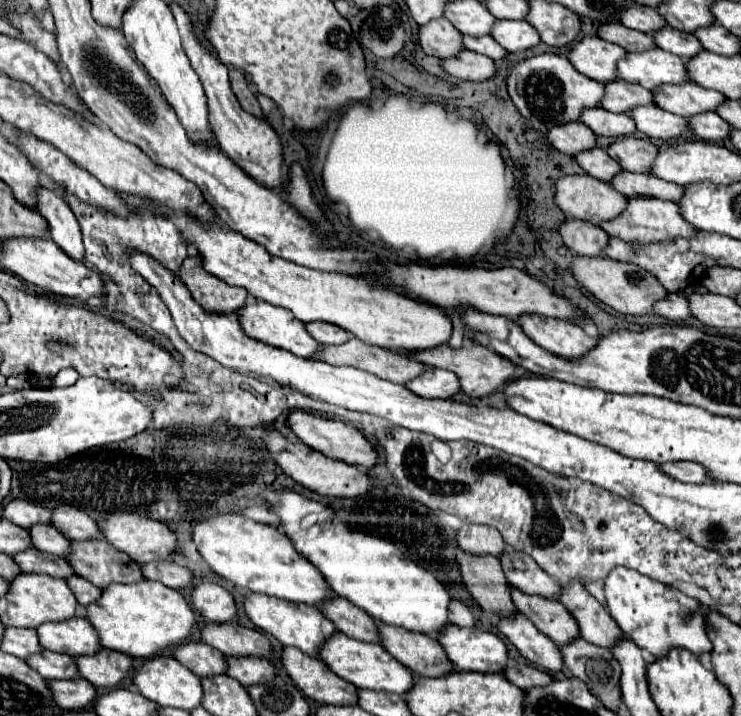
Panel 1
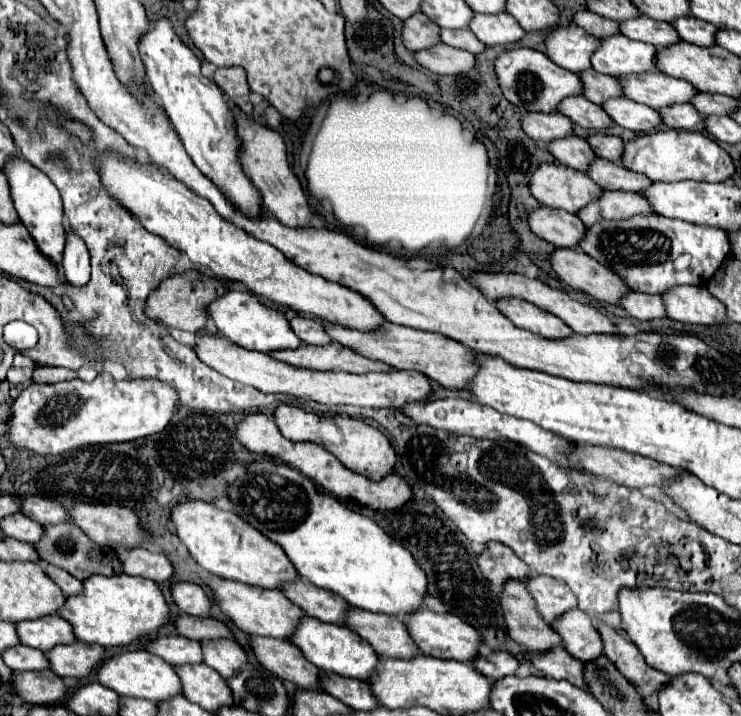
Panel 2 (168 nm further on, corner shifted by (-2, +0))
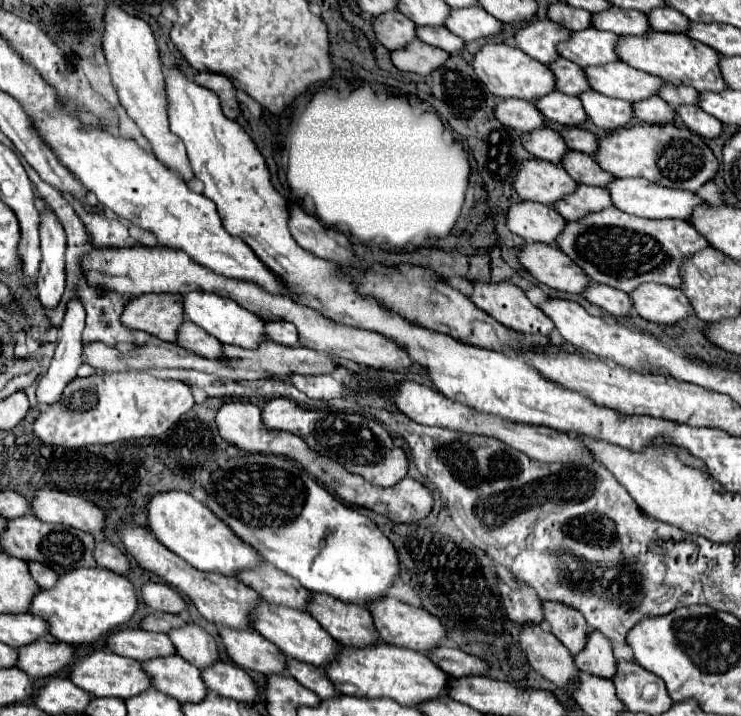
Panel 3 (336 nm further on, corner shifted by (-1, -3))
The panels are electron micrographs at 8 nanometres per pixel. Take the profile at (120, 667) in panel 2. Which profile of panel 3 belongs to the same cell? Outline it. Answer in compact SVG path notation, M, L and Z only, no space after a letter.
M93 651L91 655L77 659L71 665L71 673L69 673L69 681L73 681L79 689L95 695L95 697L119 697L119 699L127 699L133 695L139 695L141 691L153 687L151 679L143 673L141 663L137 663L135 659L127 659L121 655L115 655L111 651Z

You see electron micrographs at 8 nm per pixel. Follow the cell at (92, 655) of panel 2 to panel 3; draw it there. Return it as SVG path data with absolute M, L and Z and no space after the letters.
M39 637L37 641L23 645L17 649L15 667L25 671L31 679L45 679L59 673L65 665L69 665L75 657L75 649L71 645L63 645L63 641L55 641L55 637Z

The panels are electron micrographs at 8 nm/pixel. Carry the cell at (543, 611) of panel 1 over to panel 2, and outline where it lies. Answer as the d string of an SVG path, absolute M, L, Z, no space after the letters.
M578 608L568 610L552 622L552 628L560 634L562 646L574 658L588 662L588 658L596 658L596 654L602 654L600 634L586 612Z

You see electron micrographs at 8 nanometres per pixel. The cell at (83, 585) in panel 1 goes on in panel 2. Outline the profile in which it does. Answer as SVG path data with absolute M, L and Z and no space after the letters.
M48 564L48 566L46 566L46 574L62 588L62 592L64 592L66 596L74 596L74 594L80 594L80 592L84 590L82 580L74 578L72 574L68 574L68 572L62 570L62 568L56 568L56 566Z

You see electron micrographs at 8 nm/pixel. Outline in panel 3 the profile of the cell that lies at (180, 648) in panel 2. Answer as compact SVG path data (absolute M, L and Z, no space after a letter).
M117 629L107 637L105 647L135 661L175 655L175 647L165 633L151 633L143 629Z

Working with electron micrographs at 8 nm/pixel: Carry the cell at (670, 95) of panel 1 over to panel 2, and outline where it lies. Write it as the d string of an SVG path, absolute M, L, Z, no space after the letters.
M636 74L636 78L622 78L620 80L624 88L624 96L642 102L654 110L692 102L692 98L698 94L698 90L688 84L686 80L678 80L666 74Z

